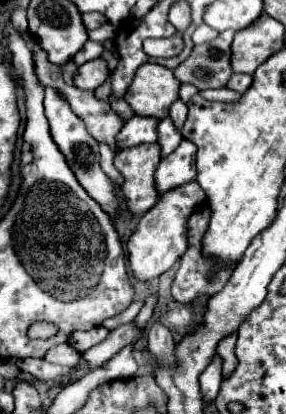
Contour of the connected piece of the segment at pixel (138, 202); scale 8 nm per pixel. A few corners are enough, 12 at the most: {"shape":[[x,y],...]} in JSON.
{"shape":[[158,143],[114,155],[124,177],[130,213],[144,215],[158,201],[154,171]]}

